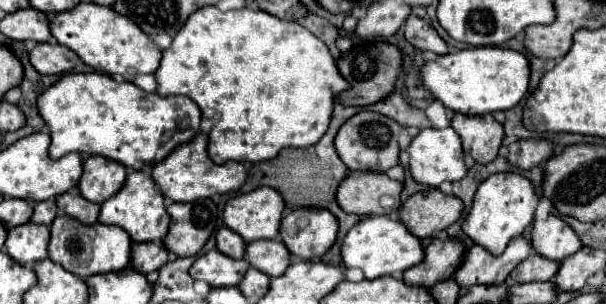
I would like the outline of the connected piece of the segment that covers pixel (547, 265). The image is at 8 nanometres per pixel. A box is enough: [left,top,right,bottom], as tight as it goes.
[510,255,560,283]

